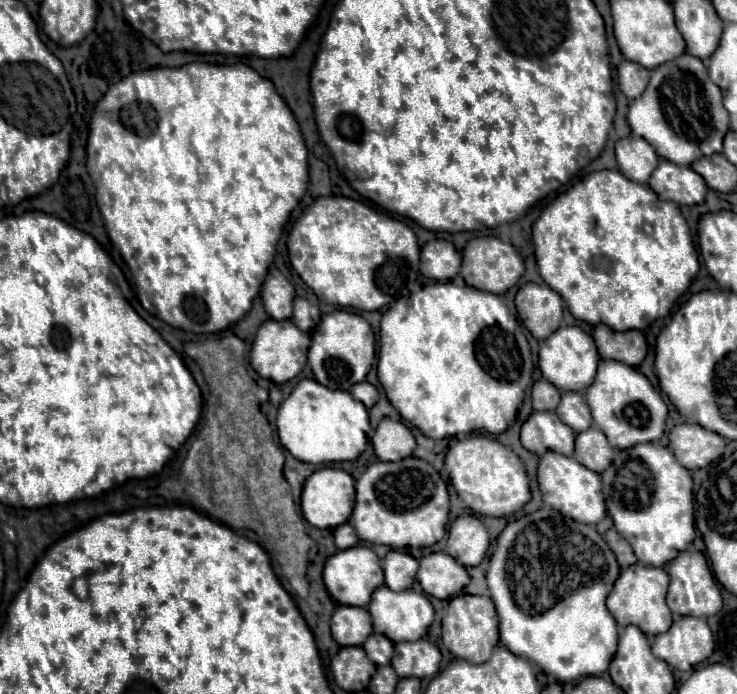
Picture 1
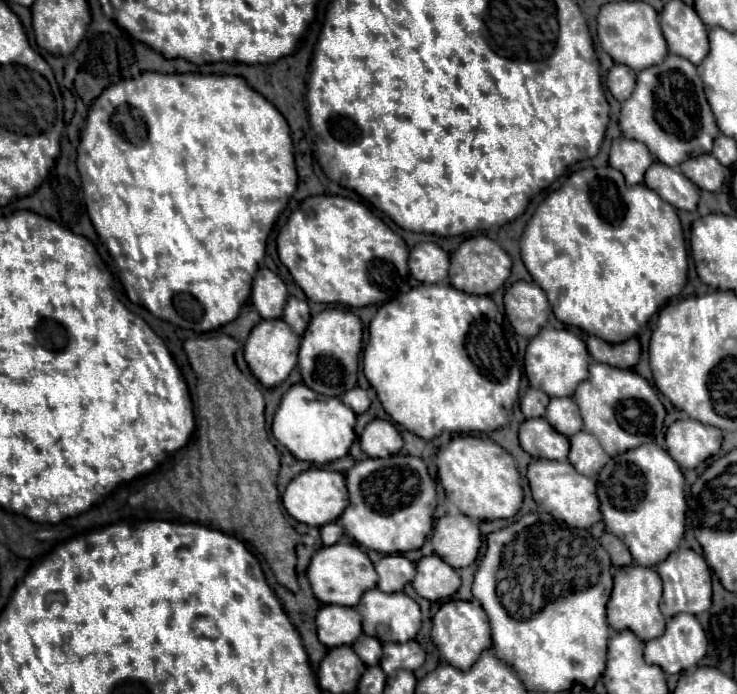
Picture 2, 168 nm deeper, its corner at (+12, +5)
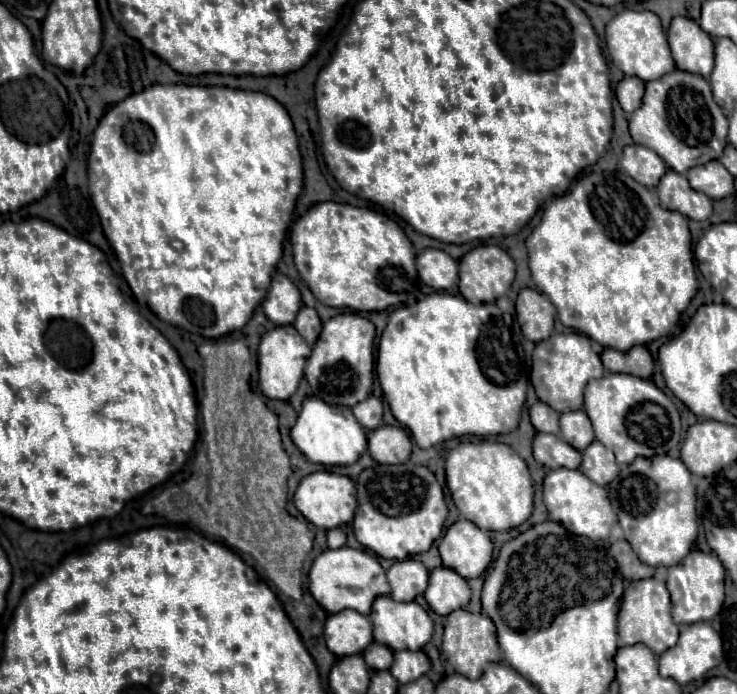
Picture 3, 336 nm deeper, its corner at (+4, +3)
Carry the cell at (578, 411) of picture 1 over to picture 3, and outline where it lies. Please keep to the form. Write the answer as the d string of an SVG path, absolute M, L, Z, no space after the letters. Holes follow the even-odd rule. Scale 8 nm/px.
M578 409L578 411L566 411L560 415L560 437L576 447L578 451L584 451L592 441L594 441L594 431L588 415Z

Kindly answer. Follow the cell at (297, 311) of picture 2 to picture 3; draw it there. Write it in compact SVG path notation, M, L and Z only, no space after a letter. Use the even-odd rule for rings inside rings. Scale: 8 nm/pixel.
M302 307L300 309L300 315L296 315L296 321L294 321L294 327L296 331L300 331L300 335L304 337L304 341L308 345L314 345L318 333L320 333L320 327L322 327L322 321L318 317L318 313L310 307Z

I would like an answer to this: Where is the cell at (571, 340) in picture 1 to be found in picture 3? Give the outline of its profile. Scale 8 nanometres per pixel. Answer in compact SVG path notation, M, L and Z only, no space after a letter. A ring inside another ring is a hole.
M554 333L552 337L536 343L532 355L532 385L540 401L548 403L558 413L584 407L584 387L590 379L604 375L600 355L592 349L590 339L582 333Z

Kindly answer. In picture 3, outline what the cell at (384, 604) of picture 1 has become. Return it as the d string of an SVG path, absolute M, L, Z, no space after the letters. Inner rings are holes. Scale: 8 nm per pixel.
M382 595L374 601L370 621L372 621L372 627L374 627L374 641L390 647L392 651L400 651L400 649L418 651L430 641L432 631L434 631L432 619L422 605L418 605L416 601L400 603L400 601L394 601L388 595Z

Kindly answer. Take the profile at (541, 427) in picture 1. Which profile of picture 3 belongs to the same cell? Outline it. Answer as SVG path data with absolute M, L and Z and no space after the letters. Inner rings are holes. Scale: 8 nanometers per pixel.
M536 433L534 459L538 463L542 463L544 467L550 467L550 469L558 469L558 467L578 469L582 455L574 447L568 447L568 443L564 443L558 435Z

